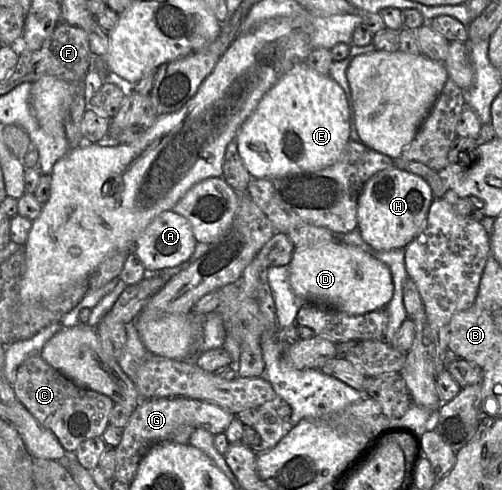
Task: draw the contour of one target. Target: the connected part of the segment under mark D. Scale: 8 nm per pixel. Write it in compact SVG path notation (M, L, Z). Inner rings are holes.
M333 240L322 246L294 249L287 265L294 294L304 303L321 304L349 315L385 308L394 293L389 267L359 247Z

